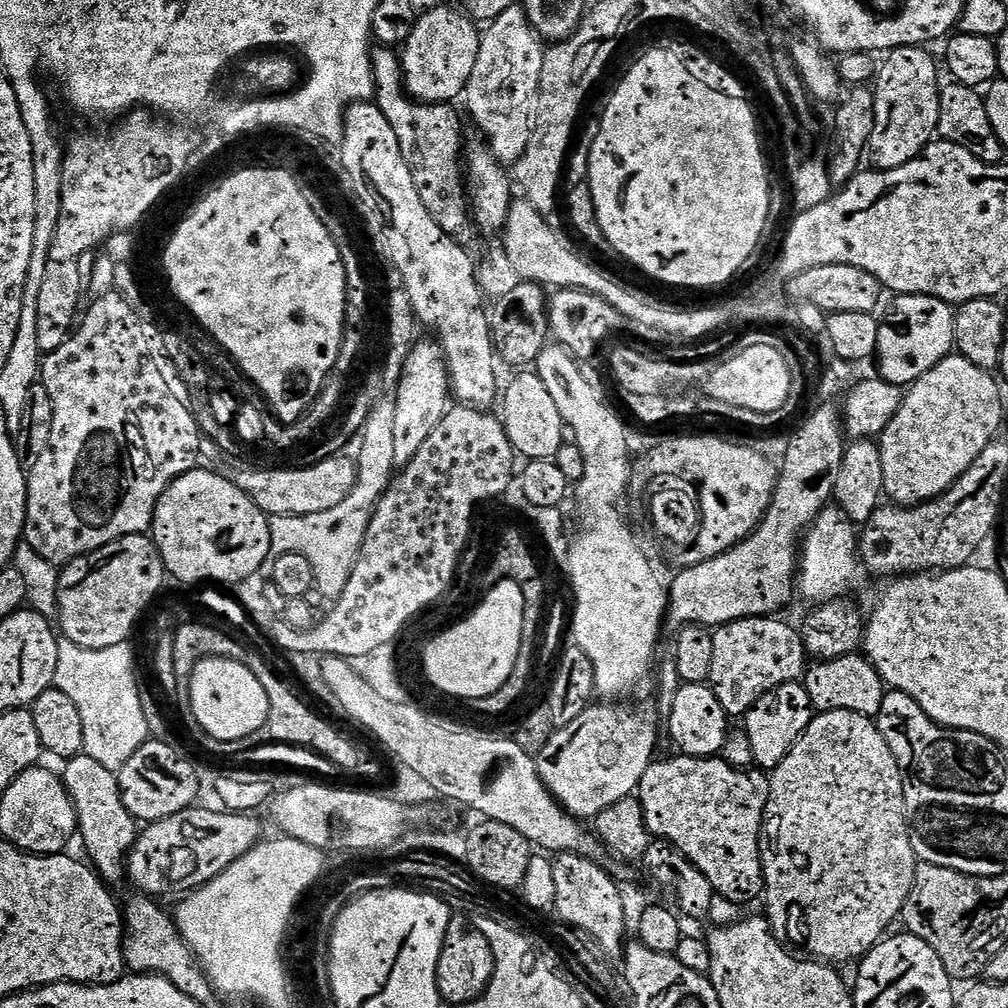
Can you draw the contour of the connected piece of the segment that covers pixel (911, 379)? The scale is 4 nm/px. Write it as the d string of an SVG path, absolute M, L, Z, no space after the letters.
M897 295L895 300L896 308L900 311L900 328L896 324L881 323L878 330L878 346L876 347L874 364L880 367L879 379L891 384L911 386L918 378L922 378L922 374L926 374L926 370L938 366L938 362L953 355L956 348L956 314L953 305L933 296Z

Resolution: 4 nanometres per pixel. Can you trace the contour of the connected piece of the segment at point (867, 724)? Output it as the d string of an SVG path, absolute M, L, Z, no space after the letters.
M834 710L813 715L810 726L798 738L798 742L786 754L786 758L774 770L770 780L770 799L766 813L766 852L764 862L764 883L768 892L767 919L772 925L772 931L780 934L788 924L788 908L800 907L804 911L804 928L808 931L808 948L813 957L833 965L841 966L847 960L859 962L867 956L868 951L889 935L892 923L901 919L906 902L910 898L910 890L914 886L918 857L916 845L910 827L908 808L904 804L906 776L900 766L900 761L890 750L886 738L882 738L880 728L875 719L863 716L850 710Z

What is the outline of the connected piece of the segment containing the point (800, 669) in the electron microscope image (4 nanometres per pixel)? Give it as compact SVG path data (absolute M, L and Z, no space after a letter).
M771 616L744 617L713 631L714 659L709 687L729 717L740 718L780 685L799 681L808 669L804 638L798 628Z

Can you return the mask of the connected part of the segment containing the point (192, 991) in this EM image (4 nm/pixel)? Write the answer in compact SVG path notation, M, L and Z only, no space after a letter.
M140 898L126 904L126 935L124 938L124 963L133 973L165 976L187 996L192 996L201 1006L214 996L214 989L203 967L194 959L192 949L171 915L159 908L152 898Z

